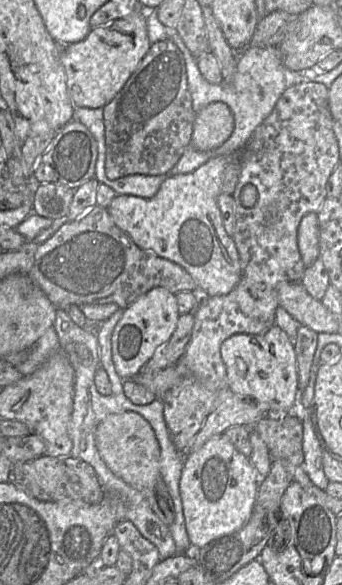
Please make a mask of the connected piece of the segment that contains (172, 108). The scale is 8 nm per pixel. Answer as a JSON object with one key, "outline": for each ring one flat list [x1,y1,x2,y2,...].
{"outline":[[167,38,151,44,120,92,103,107,107,177,168,173,191,144,195,116,182,53]]}

